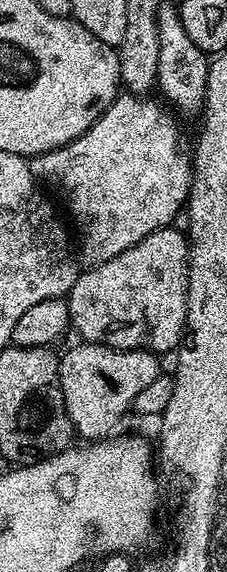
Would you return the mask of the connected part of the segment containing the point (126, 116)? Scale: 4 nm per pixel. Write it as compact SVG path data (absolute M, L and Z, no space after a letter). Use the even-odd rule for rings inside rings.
M117 94L86 133L58 149L28 159L32 176L45 188L53 187L68 202L72 219L84 234L80 239L79 254L82 259L84 254L88 262L85 264L105 263L110 257L118 257L118 253L138 245L142 237L154 233L159 227L169 226L175 220L172 218L185 210L192 184L192 163L184 160L176 148L180 139L177 116L163 102L155 103L154 100L152 97Z

